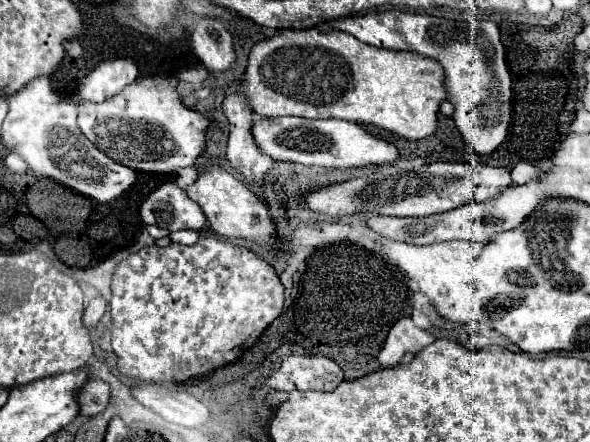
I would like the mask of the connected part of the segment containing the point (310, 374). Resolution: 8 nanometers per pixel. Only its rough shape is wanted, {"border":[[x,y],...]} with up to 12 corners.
{"border":[[292,355],[266,383],[278,391],[334,391],[332,359]]}

